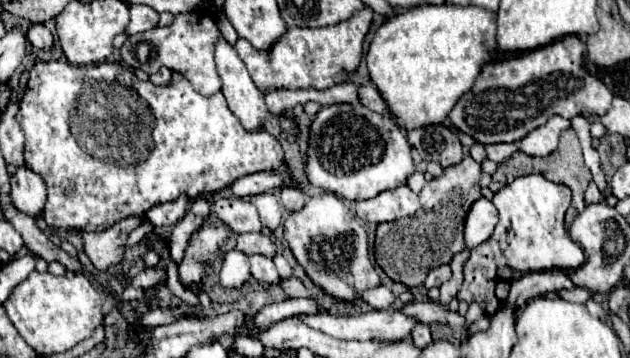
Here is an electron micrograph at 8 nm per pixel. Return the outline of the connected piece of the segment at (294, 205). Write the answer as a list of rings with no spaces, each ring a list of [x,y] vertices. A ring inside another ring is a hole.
[[[282,188],[280,200],[288,212],[298,212],[306,204],[306,194],[300,188]]]

